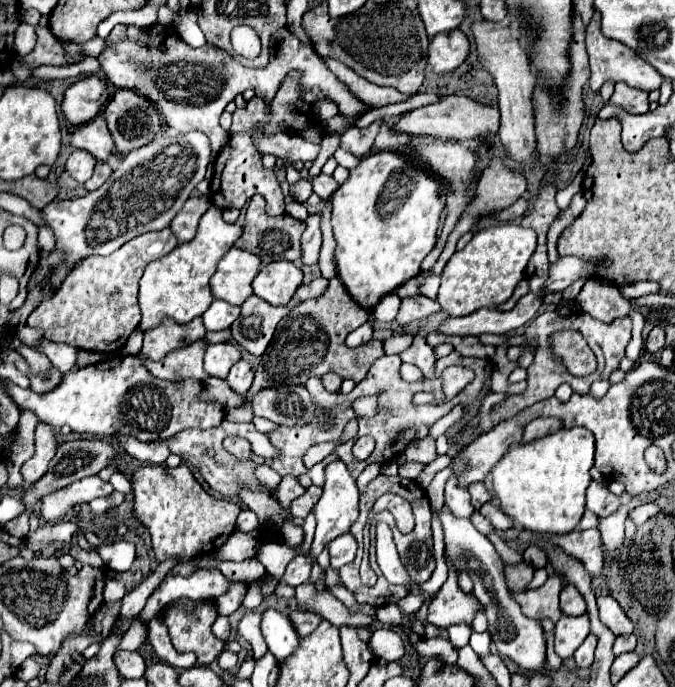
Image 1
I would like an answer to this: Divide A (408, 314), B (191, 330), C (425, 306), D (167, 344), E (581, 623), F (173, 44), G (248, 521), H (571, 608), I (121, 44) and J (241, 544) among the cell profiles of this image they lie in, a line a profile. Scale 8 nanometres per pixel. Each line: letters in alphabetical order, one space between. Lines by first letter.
A C
B D
E
F I
G
H
J

